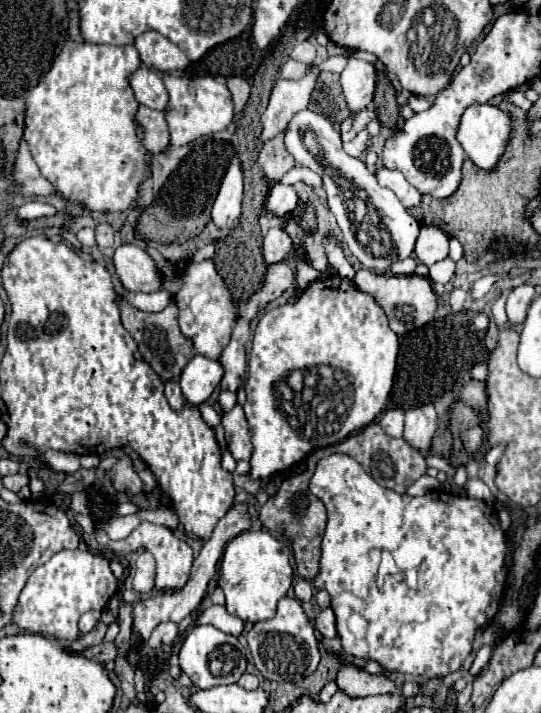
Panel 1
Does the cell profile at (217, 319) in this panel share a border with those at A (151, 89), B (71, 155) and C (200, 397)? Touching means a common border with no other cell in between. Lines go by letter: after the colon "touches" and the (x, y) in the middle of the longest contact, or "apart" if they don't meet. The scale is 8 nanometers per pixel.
A: apart
B: apart
C: touches (207, 356)

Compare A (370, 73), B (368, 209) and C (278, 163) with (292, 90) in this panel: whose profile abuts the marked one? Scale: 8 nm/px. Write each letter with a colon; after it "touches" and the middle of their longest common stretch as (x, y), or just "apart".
A: touches (345, 66)
B: touches (293, 116)
C: touches (272, 137)

